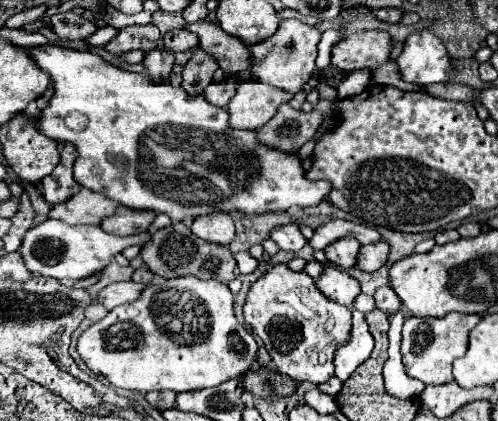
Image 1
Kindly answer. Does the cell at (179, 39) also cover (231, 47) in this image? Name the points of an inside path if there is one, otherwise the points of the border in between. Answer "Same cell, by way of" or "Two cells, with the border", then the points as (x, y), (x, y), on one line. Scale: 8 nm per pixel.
Two cells, with the border (184, 27), (186, 30), (189, 30), (190, 32), (193, 32), (194, 34), (198, 35), (199, 47)

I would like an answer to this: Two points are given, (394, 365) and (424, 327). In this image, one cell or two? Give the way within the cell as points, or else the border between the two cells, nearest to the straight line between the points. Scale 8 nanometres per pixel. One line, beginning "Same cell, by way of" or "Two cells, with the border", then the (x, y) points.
Two cells, with the border (410, 314), (404, 322), (401, 333), (402, 362), (404, 363), (407, 375), (418, 379), (425, 385)

